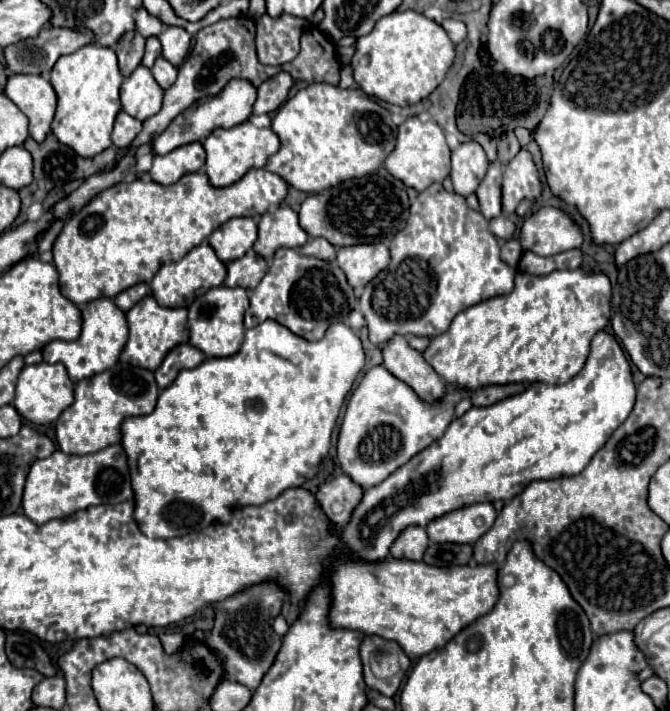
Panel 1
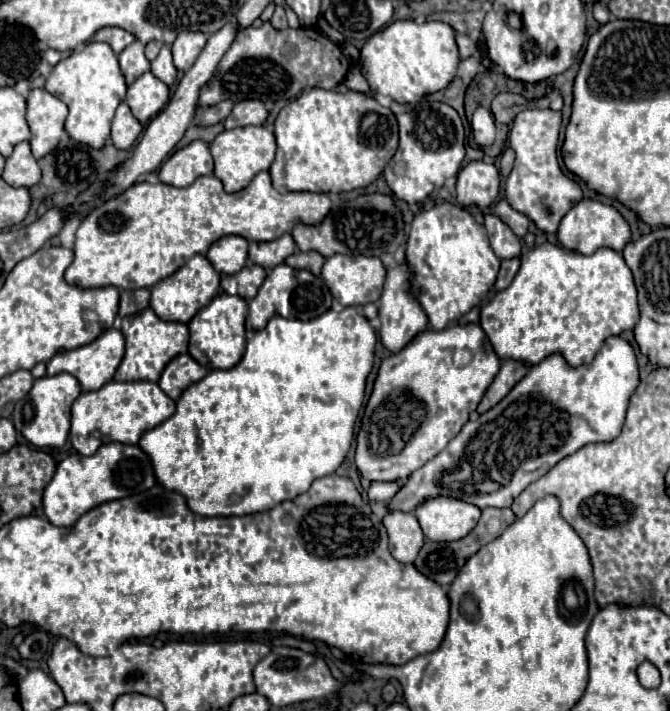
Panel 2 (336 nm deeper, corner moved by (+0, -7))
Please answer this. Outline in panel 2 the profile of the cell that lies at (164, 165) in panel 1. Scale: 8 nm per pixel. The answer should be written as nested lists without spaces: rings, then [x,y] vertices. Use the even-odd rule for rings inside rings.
[[[195,140],[177,150],[159,168],[159,180],[177,188],[189,186],[193,180],[207,174],[213,174],[213,158],[209,146],[201,140]]]

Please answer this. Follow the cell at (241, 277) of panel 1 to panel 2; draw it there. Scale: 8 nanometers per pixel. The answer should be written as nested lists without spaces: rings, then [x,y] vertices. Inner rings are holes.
[[[247,262],[241,272],[222,276],[220,286],[227,294],[251,300],[257,294],[257,288],[263,284],[263,280],[265,280],[265,270],[253,262]]]

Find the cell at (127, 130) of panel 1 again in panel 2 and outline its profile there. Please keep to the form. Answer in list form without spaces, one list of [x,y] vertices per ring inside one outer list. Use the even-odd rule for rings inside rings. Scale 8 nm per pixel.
[[[121,102],[117,112],[115,112],[113,124],[111,124],[111,142],[113,142],[113,146],[119,148],[119,150],[129,150],[137,142],[141,130],[143,130],[143,126],[131,114],[131,108],[125,102]]]

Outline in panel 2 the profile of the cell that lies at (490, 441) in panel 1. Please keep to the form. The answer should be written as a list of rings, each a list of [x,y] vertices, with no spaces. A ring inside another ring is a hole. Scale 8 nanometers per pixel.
[[[611,336],[611,338],[609,338],[609,346],[603,344],[603,348],[597,352],[597,356],[593,358],[591,364],[583,364],[583,366],[577,366],[577,368],[569,366],[561,354],[551,354],[551,356],[547,356],[543,362],[531,366],[529,372],[513,386],[513,390],[511,390],[497,406],[493,406],[489,412],[481,414],[479,420],[467,422],[467,424],[461,428],[461,432],[449,442],[449,446],[447,446],[441,454],[437,454],[433,460],[429,460],[429,462],[427,462],[425,466],[421,466],[417,472],[413,472],[411,478],[407,478],[407,484],[405,484],[405,486],[395,494],[395,498],[389,502],[389,508],[391,508],[391,510],[403,510],[403,512],[409,510],[409,512],[411,512],[411,510],[415,510],[415,506],[417,506],[421,500],[425,500],[425,496],[439,496],[439,494],[441,494],[441,496],[457,496],[457,498],[461,498],[461,500],[465,500],[465,502],[471,502],[471,504],[475,504],[475,506],[479,506],[479,508],[487,508],[487,506],[509,508],[511,502],[513,502],[531,482],[535,482],[537,478],[541,478],[543,474],[547,474],[547,472],[549,472],[559,460],[563,460],[565,456],[577,452],[579,448],[583,448],[585,444],[591,444],[591,442],[609,442],[609,440],[615,440],[615,438],[621,434],[621,426],[623,426],[623,422],[625,422],[627,404],[629,404],[629,398],[631,398],[631,394],[635,392],[637,384],[639,384],[637,356],[635,356],[633,346],[631,346],[627,340],[623,340],[621,336]]]

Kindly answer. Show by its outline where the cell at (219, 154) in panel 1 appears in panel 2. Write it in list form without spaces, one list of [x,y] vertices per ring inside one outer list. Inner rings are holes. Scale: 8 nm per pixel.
[[[245,126],[235,130],[221,132],[211,144],[211,156],[215,160],[215,176],[223,182],[225,192],[239,192],[243,190],[257,172],[269,170],[275,158],[275,136],[265,126]]]

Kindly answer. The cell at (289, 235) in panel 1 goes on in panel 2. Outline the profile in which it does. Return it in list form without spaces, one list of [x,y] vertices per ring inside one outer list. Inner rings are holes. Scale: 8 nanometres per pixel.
[[[285,234],[271,242],[249,242],[249,260],[263,268],[275,268],[277,264],[283,264],[287,256],[295,252],[295,242],[291,234]]]

